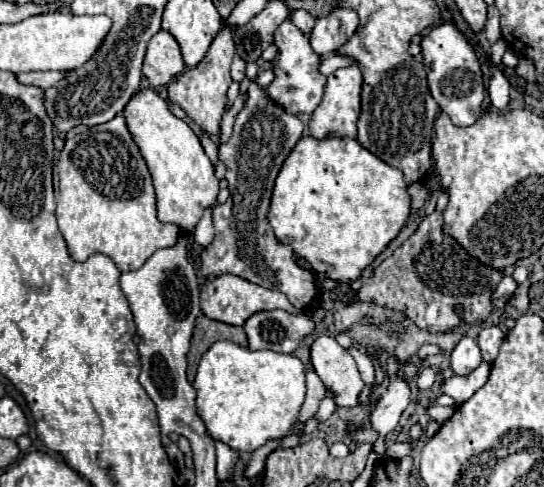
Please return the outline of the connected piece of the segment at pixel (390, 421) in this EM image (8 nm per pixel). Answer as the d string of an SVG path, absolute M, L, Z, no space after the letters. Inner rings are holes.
M389 355L387 360L387 371L389 373L390 382L387 391L381 395L381 399L375 403L373 411L367 417L367 425L365 427L373 427L379 434L373 445L373 450L383 457L385 455L385 436L391 433L397 423L399 417L403 413L403 409L409 405L409 385L405 385L405 379L399 379L398 370L400 363L394 356Z

